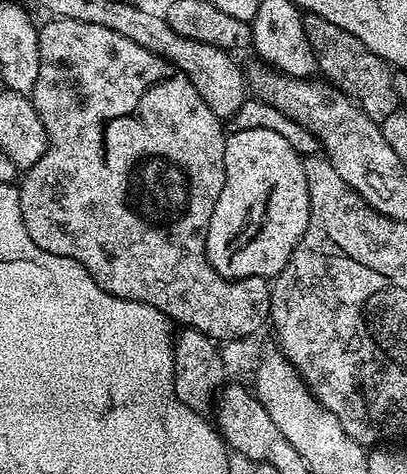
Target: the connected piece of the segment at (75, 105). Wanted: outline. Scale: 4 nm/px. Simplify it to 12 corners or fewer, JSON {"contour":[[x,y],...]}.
{"contour":[[102,24],[39,27],[30,240],[223,344],[272,317],[206,236],[221,119],[124,86]]}

